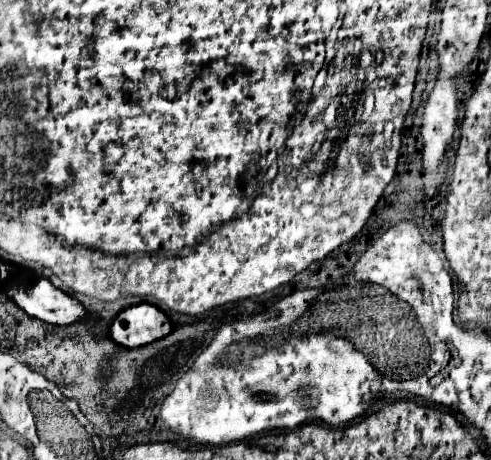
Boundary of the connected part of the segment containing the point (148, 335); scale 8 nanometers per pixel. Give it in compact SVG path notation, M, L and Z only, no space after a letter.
M136 304L120 310L108 328L108 336L126 348L138 348L166 336L172 330L168 316L152 304Z

